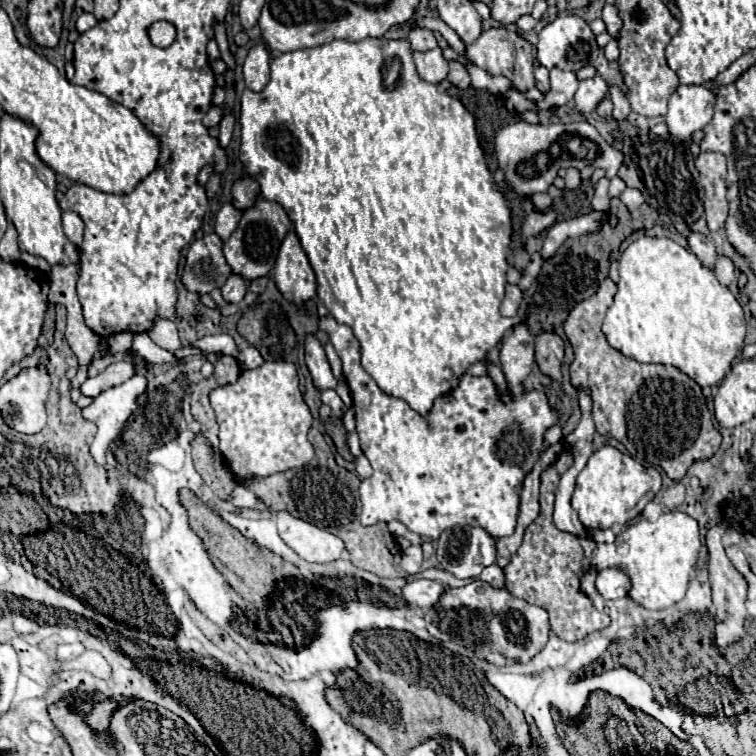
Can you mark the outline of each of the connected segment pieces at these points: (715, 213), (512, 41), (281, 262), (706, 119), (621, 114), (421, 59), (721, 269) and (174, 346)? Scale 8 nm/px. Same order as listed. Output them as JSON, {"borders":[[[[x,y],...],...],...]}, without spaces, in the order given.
{"borders":[[[[703,152],[695,160],[695,168],[699,172],[699,182],[701,182],[701,200],[705,206],[707,214],[707,226],[709,230],[719,230],[723,228],[727,220],[727,166],[725,166],[725,156],[719,152]]],[[[491,28],[483,32],[475,44],[467,46],[467,58],[483,68],[491,76],[505,76],[511,80],[513,88],[519,92],[527,92],[535,86],[533,78],[533,46],[521,38],[517,32],[507,28]]],[[[293,228],[287,232],[287,238],[279,248],[277,262],[273,266],[273,278],[289,302],[303,304],[315,296],[317,280]]],[[[679,86],[669,98],[665,124],[673,138],[691,144],[691,134],[703,130],[713,118],[715,94],[705,86]]],[[[611,86],[611,88],[609,88],[609,96],[611,96],[613,104],[615,104],[615,110],[613,110],[613,118],[615,118],[617,122],[623,122],[623,120],[627,120],[627,116],[631,114],[631,106],[629,106],[627,98],[623,96],[623,92],[621,92],[619,88]]],[[[441,48],[427,50],[427,52],[413,52],[413,60],[417,66],[417,74],[431,84],[439,84],[447,78],[447,60],[441,54]]],[[[725,256],[717,258],[717,264],[715,264],[713,272],[715,272],[717,280],[721,284],[725,284],[725,286],[729,286],[733,282],[733,278],[735,278],[735,274],[733,274],[733,262],[729,258],[725,258]]],[[[169,320],[155,322],[155,326],[149,330],[149,338],[155,344],[159,344],[161,348],[165,348],[165,350],[179,350],[179,348],[183,348],[181,342],[179,342],[179,338],[177,338],[175,324],[169,322]]]]}

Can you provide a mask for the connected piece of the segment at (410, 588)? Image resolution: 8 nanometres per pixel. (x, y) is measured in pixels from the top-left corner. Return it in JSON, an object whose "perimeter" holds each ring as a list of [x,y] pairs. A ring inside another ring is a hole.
{"perimeter":[[[417,578],[417,580],[407,582],[407,586],[403,588],[403,598],[411,606],[431,608],[431,606],[435,606],[435,602],[439,602],[439,598],[443,596],[443,590],[445,588],[439,582]]]}

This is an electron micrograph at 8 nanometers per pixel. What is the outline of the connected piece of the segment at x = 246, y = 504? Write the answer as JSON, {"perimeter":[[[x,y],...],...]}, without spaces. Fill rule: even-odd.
{"perimeter":[[[235,486],[231,502],[233,502],[235,506],[241,506],[241,508],[257,508],[257,510],[263,508],[263,504],[257,500],[257,496],[251,494],[249,490],[245,490],[243,486]]]}

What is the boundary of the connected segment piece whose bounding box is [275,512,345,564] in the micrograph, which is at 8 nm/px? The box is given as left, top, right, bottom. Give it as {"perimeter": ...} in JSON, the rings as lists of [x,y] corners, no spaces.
{"perimeter":[[[277,512],[277,528],[281,540],[295,550],[303,560],[307,562],[319,562],[327,564],[333,560],[343,558],[345,544],[341,538],[329,534],[327,530],[321,530],[305,520],[293,518],[287,512]]]}

